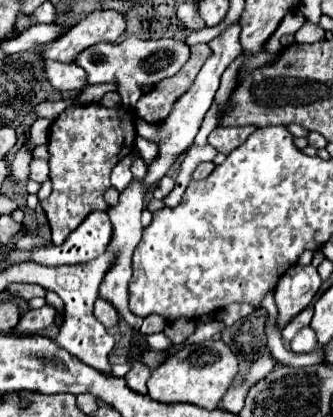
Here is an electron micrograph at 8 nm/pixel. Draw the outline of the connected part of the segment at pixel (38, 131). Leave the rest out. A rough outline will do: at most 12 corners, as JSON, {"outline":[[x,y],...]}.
{"outline":[[36,119],[32,125],[32,147],[48,143],[50,119]]}

